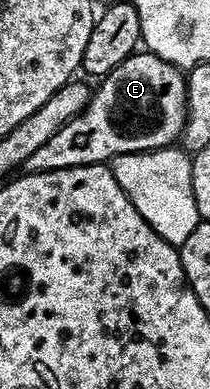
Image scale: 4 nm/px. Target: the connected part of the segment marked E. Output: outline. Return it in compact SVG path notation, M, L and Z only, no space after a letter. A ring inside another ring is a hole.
M141 50L110 73L102 77L101 86L94 89L90 104L73 120L66 122L58 130L57 136L33 152L23 167L26 173L60 170L67 167L102 165L112 161L115 156L123 154L147 153L151 150L166 149L176 143L183 133L187 122L187 80L184 71L148 50Z

